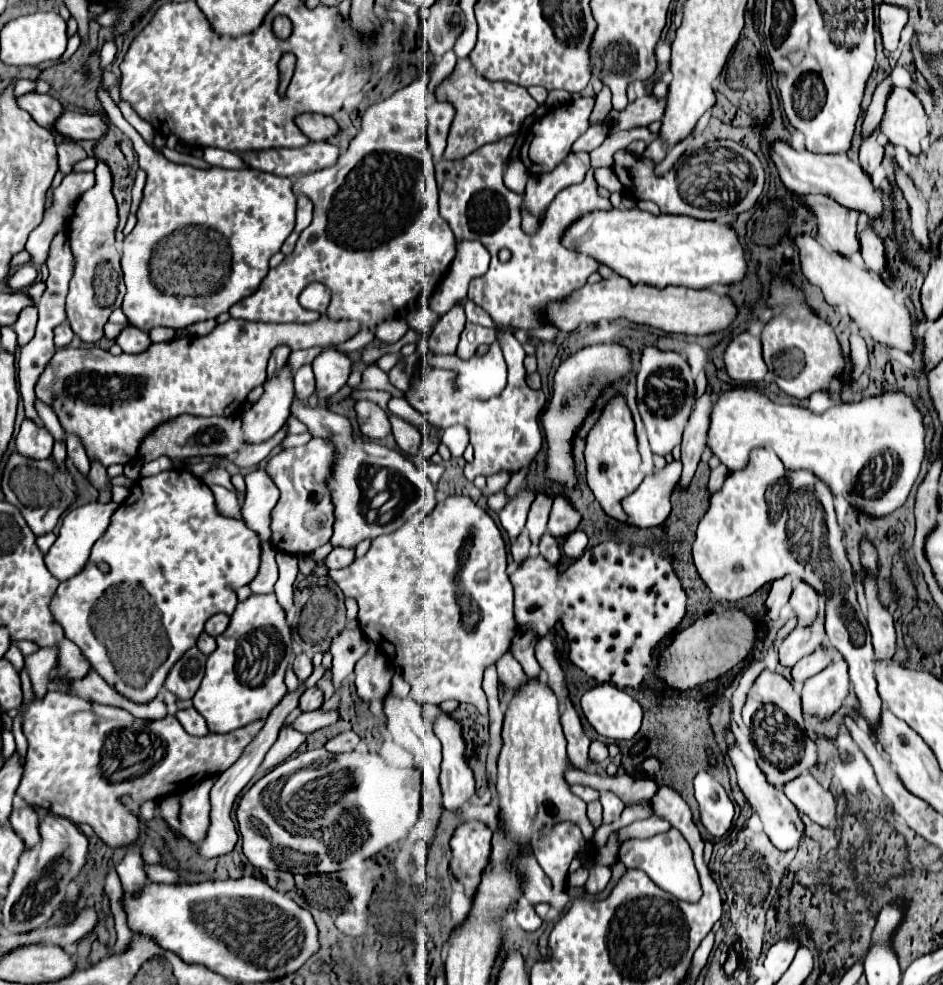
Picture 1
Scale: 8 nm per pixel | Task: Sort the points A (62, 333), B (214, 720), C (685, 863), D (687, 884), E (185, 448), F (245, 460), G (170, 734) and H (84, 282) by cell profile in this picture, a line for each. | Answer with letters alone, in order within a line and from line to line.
A
B
C D
E
F
G
H

